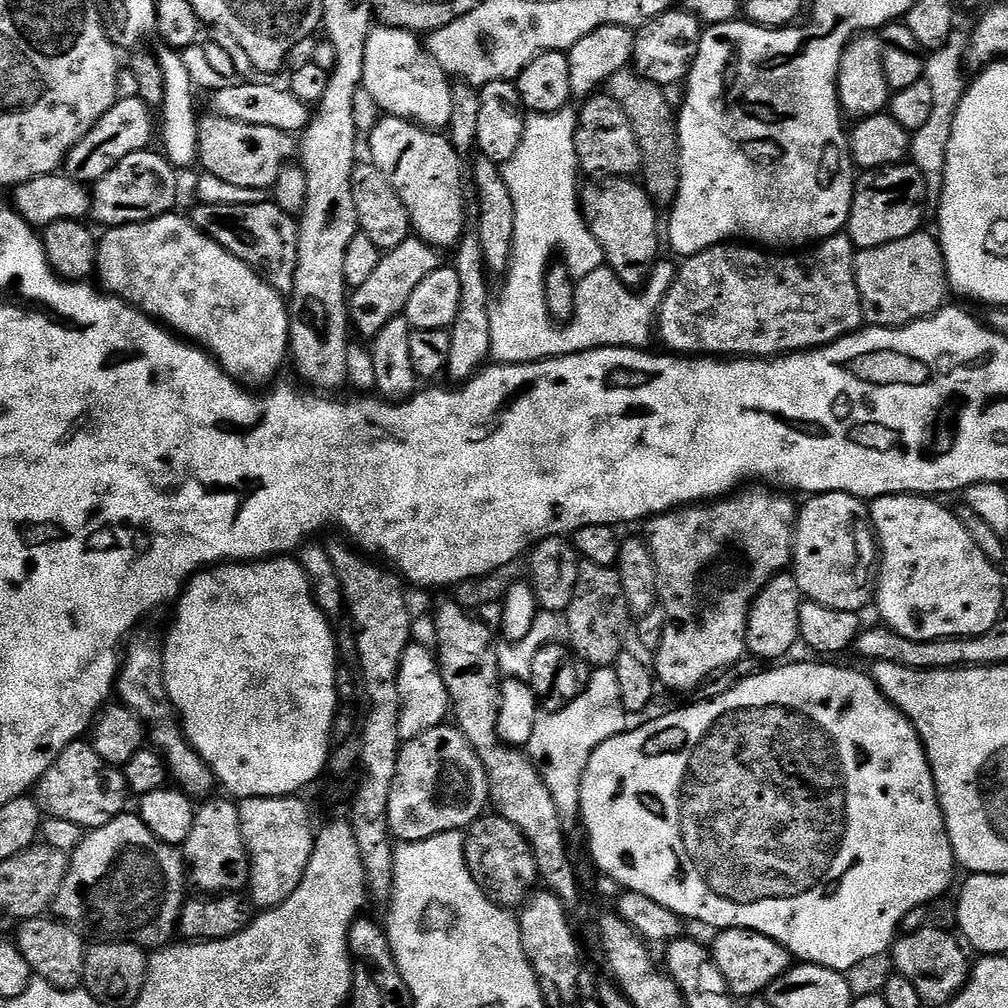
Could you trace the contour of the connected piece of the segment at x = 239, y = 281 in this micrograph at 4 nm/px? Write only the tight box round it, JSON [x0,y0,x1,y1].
[96,214,289,386]

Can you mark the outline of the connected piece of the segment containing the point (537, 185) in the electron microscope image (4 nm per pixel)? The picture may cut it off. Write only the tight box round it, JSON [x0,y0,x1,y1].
[490,107,677,364]

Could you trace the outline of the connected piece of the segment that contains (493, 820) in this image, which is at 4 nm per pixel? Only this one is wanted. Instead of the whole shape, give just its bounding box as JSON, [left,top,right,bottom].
[464,814,538,909]

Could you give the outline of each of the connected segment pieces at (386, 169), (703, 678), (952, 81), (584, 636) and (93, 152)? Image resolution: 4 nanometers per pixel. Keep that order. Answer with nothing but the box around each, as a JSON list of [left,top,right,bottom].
[[367,115,470,250],[650,486,797,692],[910,30,969,206],[566,563,634,669],[63,96,153,186]]

